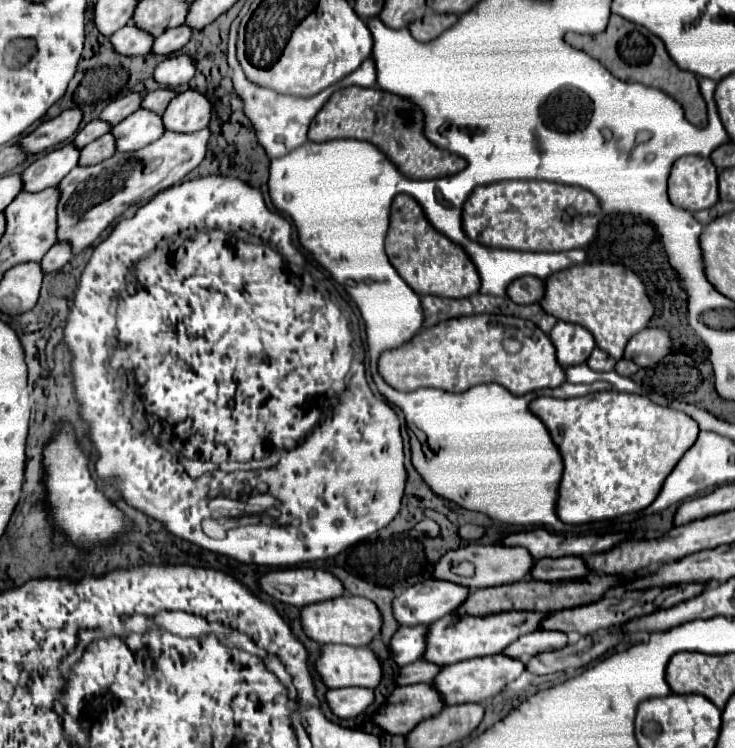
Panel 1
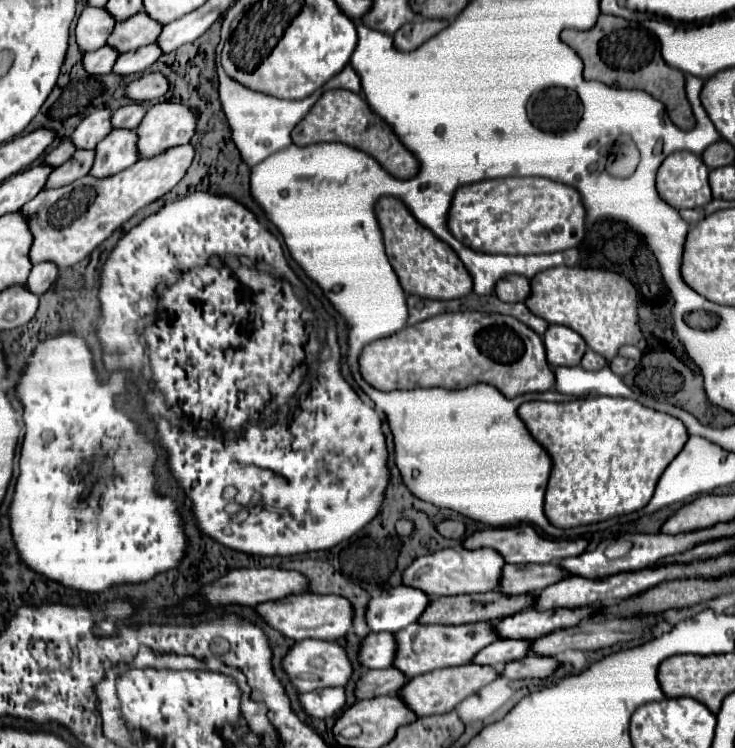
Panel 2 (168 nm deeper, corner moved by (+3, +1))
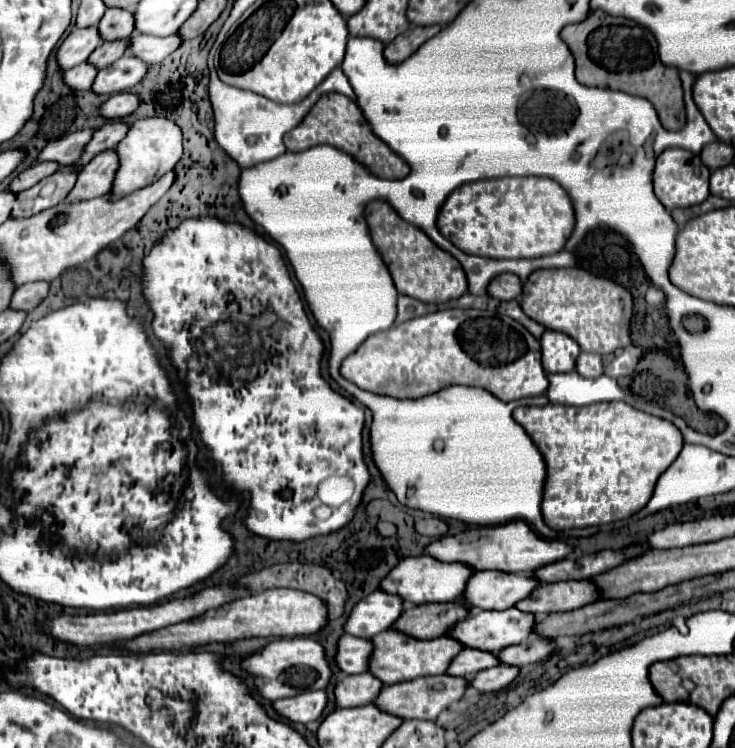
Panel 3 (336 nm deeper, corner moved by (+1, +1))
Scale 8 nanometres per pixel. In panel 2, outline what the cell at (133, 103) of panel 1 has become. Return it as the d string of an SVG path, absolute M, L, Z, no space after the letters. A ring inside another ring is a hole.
M96 109L90 113L82 123L74 129L70 135L70 141L76 149L94 149L98 141L102 141L112 129L110 129L110 109Z

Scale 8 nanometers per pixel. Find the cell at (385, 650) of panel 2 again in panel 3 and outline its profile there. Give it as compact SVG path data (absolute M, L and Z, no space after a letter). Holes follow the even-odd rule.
M344 635L344 639L340 639L338 643L336 663L344 673L366 673L372 651L374 651L372 639Z

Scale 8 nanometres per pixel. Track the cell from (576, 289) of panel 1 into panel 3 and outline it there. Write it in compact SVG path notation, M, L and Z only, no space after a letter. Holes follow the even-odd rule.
M538 269L526 283L522 293L524 313L544 325L546 329L558 329L570 335L582 351L608 355L632 343L630 319L632 319L632 295L620 283L592 275L584 269Z

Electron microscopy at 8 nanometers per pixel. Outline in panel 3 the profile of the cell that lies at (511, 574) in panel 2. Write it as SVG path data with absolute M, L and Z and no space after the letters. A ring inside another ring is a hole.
M476 571L466 585L464 601L472 609L510 609L520 599L526 599L540 581L530 573L504 573L504 571Z

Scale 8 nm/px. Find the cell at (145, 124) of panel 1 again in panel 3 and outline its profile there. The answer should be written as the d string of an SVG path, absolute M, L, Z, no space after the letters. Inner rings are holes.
M106 149L106 151L98 153L82 169L74 189L70 191L70 195L66 199L68 201L94 199L94 197L100 197L100 195L108 193L112 189L118 167L120 167L120 157L118 157L116 149Z

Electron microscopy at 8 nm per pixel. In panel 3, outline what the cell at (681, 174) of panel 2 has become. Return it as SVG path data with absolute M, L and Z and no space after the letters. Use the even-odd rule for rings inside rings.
M666 149L658 161L656 161L656 169L654 169L654 193L660 199L660 203L664 207L672 209L688 209L694 205L700 205L702 201L706 201L706 197L710 195L708 191L708 167L704 167L704 163L700 161L698 155L686 151L686 149Z

